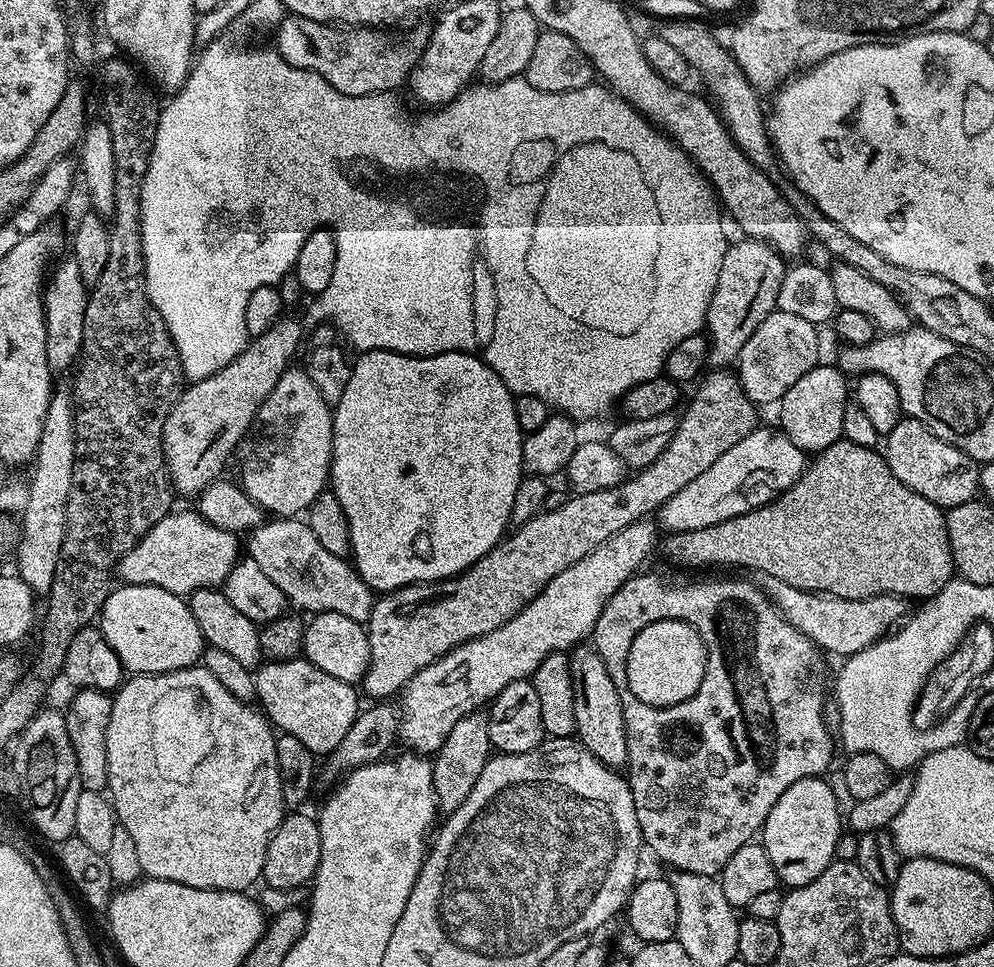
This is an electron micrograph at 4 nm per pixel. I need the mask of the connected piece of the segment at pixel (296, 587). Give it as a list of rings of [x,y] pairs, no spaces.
[[[272,518],[253,529],[248,537],[250,538],[248,548],[246,544],[246,552],[249,559],[258,563],[262,572],[282,590],[284,596],[293,605],[297,604],[298,607],[305,608],[308,614],[337,612],[346,614],[346,618],[354,618],[361,622],[367,622],[370,618],[374,603],[372,589],[364,583],[361,576],[356,575],[347,559],[330,554],[330,550],[326,550],[326,546],[322,546],[322,542],[318,542],[318,538],[314,538],[314,532],[308,528],[303,519]]]

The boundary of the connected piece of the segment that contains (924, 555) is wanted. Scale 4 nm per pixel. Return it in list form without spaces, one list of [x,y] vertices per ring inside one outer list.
[[[842,438],[834,446],[815,453],[794,486],[772,503],[714,526],[665,535],[662,548],[664,544],[670,559],[688,566],[738,564],[798,586],[803,592],[825,592],[855,600],[903,596],[909,601],[923,602],[934,598],[954,579],[945,515],[945,509],[898,482],[888,461],[876,448],[858,446],[858,442]]]

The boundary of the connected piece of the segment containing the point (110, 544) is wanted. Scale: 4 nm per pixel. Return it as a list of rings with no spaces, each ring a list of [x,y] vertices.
[[[119,59],[108,60],[104,64],[102,116],[110,130],[114,150],[114,214],[110,218],[108,229],[110,258],[106,258],[106,270],[102,270],[98,282],[91,285],[88,293],[82,346],[78,367],[75,369],[76,381],[70,387],[76,409],[76,461],[70,482],[70,496],[66,498],[64,507],[66,534],[54,570],[54,582],[46,597],[48,609],[45,612],[43,609],[42,612],[44,625],[40,628],[40,640],[44,645],[40,648],[36,672],[45,682],[51,681],[51,676],[59,677],[63,673],[66,650],[70,642],[74,642],[74,634],[89,627],[97,619],[102,607],[102,597],[109,587],[108,579],[113,579],[114,569],[121,558],[163,516],[169,515],[173,507],[171,504],[174,494],[164,467],[164,427],[174,402],[185,387],[186,377],[184,368],[180,365],[180,355],[168,335],[168,328],[148,299],[148,289],[144,287],[144,255],[140,234],[142,182],[150,162],[162,104],[161,101],[156,101],[156,96],[152,93],[153,85],[127,59]]]

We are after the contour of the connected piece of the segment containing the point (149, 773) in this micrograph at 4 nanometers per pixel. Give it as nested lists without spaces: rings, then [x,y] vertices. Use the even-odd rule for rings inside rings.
[[[203,666],[176,669],[153,676],[133,675],[125,679],[115,689],[111,697],[112,709],[106,726],[106,770],[108,771],[107,795],[110,797],[112,811],[115,812],[119,827],[130,834],[134,840],[134,850],[138,852],[140,871],[145,877],[166,882],[178,882],[182,886],[209,888],[219,892],[244,892],[255,880],[259,881],[264,874],[266,850],[272,841],[272,835],[278,830],[286,815],[286,805],[282,794],[282,782],[278,770],[276,753],[277,733],[267,716],[259,707],[239,700],[230,694],[226,687],[218,682]]]

